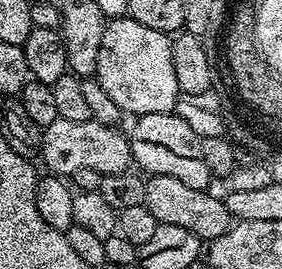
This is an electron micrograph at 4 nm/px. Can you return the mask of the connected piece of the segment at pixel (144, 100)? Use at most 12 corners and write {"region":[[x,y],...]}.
{"region":[[108,22],[94,78],[123,113],[174,112],[168,32]]}

